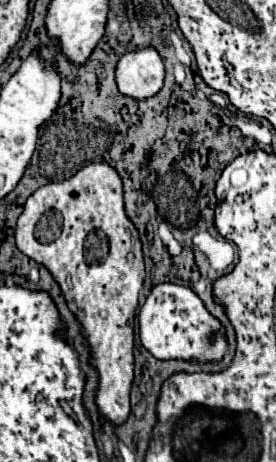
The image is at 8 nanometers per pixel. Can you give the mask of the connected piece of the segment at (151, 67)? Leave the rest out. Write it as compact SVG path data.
M154 47L126 53L116 67L116 83L122 95L132 99L154 97L164 83L164 65Z

